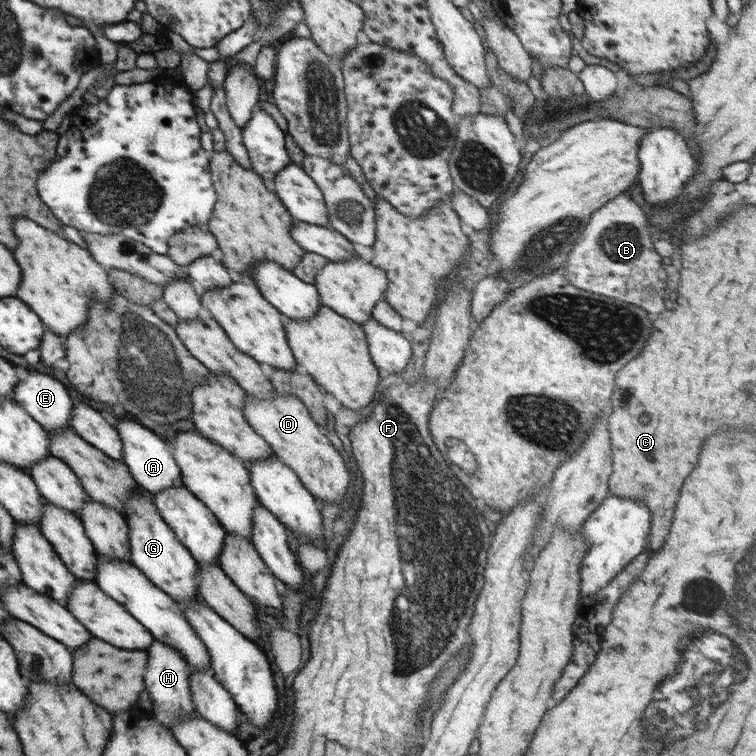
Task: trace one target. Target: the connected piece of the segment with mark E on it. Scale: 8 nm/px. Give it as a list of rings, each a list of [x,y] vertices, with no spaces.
[[[21,367],[19,384],[13,398],[20,403],[47,430],[63,431],[71,428],[74,401],[66,386],[56,378]]]

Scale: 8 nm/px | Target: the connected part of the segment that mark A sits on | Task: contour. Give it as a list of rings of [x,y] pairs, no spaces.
[[[130,419],[111,420],[118,431],[122,443],[122,461],[129,468],[133,479],[137,484],[153,496],[168,490],[172,486],[185,486],[182,483],[180,467],[172,456],[171,449],[162,438],[158,438],[152,430],[136,424]]]

